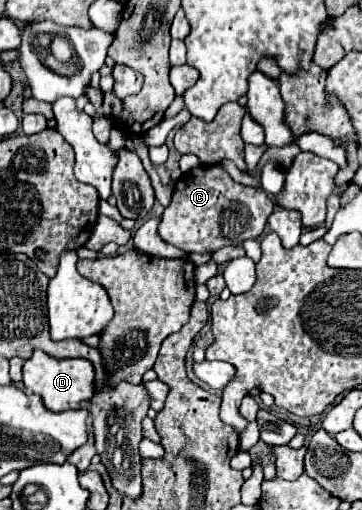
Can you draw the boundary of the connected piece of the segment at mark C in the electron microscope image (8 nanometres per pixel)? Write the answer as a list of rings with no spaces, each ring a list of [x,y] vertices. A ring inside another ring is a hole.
[[[199,164],[193,170],[185,172],[177,182],[175,182],[175,192],[171,204],[165,208],[159,224],[159,236],[181,248],[183,252],[215,252],[223,246],[239,246],[243,240],[257,238],[261,236],[269,214],[273,212],[273,200],[269,198],[267,192],[261,188],[247,188],[235,180],[231,180],[229,174],[217,174],[217,172],[227,172],[219,164]]]

